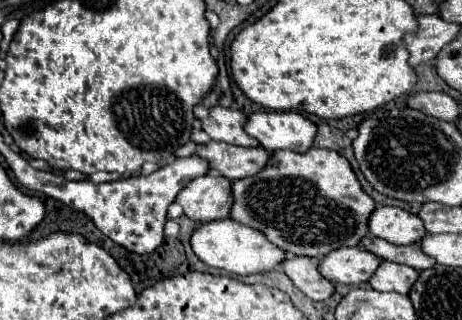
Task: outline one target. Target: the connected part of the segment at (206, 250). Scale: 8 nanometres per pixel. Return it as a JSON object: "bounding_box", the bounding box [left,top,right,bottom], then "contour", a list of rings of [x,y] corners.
{"bounding_box":[190,218,286,276],"contour":[[[224,218],[224,220],[212,220],[202,224],[194,230],[190,238],[194,254],[212,268],[222,268],[236,276],[248,276],[248,274],[262,274],[270,272],[276,266],[280,266],[286,260],[286,252],[272,244],[260,230],[250,228],[246,224],[240,224],[236,220]]]}

